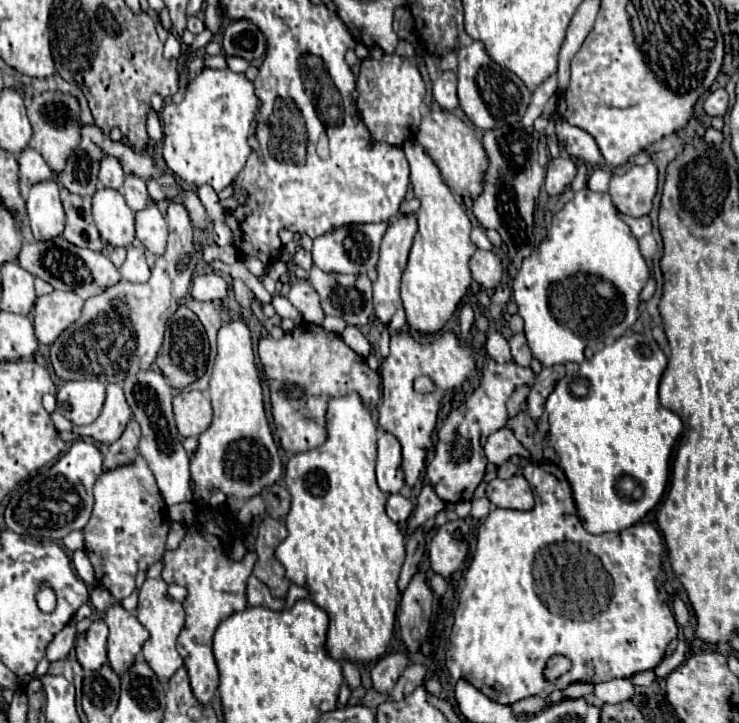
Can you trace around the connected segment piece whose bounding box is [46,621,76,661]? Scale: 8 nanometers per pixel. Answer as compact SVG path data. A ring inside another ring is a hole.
M70 621L70 623L52 639L52 645L48 645L48 649L46 649L48 661L64 659L64 657L68 655L68 651L72 649L72 645L74 645L74 635L76 635L76 623Z

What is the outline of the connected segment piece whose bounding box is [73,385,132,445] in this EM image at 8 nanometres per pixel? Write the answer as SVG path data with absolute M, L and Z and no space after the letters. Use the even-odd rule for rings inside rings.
M106 385L106 401L100 417L92 425L75 426L73 432L78 437L92 437L100 443L110 445L126 429L132 411L126 403L124 391L120 385Z

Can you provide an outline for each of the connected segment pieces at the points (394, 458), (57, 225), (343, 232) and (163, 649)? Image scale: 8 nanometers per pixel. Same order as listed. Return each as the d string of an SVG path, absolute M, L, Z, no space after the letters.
M380 433L378 437L378 461L376 461L376 477L378 487L384 493L398 493L404 485L404 471L400 467L402 451L400 443L392 433Z
M54 181L32 185L26 207L28 221L36 239L48 241L64 231L64 209L60 203L58 185Z
M360 223L360 225L344 225L332 229L314 239L314 265L326 273L352 273L360 275L378 263L380 241L388 229L388 223Z
M146 579L140 589L140 595L138 595L136 617L150 633L148 641L144 643L142 655L148 661L148 665L152 665L152 669L156 671L160 681L168 683L168 679L182 665L182 657L176 651L176 639L184 627L184 607L182 607L182 603L176 603L168 595L168 583L164 579Z

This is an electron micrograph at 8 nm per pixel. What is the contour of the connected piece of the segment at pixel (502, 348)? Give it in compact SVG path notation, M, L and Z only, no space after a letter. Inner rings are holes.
M492 331L492 333L488 335L486 351L488 351L488 355L490 355L496 363L510 363L510 361L512 361L508 343L506 343L506 339L502 337L502 333L498 333L498 331Z

